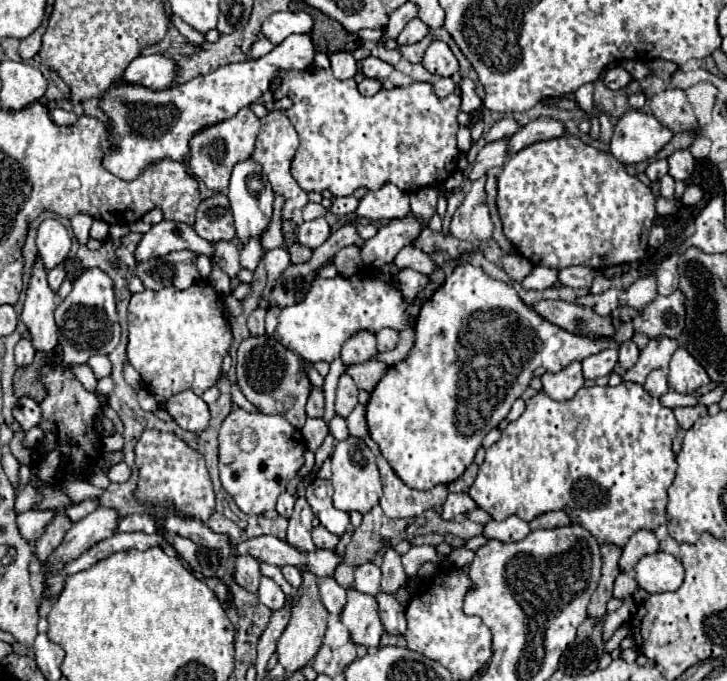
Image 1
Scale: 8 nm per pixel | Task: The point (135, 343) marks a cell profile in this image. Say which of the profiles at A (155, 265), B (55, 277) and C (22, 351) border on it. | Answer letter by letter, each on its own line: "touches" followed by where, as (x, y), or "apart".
A: touches (173, 287)
B: apart
C: apart

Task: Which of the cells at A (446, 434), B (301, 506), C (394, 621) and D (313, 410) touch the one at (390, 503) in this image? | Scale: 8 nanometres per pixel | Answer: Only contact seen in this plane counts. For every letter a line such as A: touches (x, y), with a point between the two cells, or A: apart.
A: touches (397, 473)
B: apart
C: apart
D: apart

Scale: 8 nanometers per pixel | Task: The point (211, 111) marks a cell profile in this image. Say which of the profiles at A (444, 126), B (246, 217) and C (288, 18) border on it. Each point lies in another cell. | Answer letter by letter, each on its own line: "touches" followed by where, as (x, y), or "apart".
A: touches (296, 69)
B: apart
C: touches (290, 35)

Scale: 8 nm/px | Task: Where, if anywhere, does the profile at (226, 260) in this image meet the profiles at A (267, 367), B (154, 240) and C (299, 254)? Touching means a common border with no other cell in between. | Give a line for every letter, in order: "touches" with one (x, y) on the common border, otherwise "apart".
A: apart
B: touches (212, 250)
C: apart

